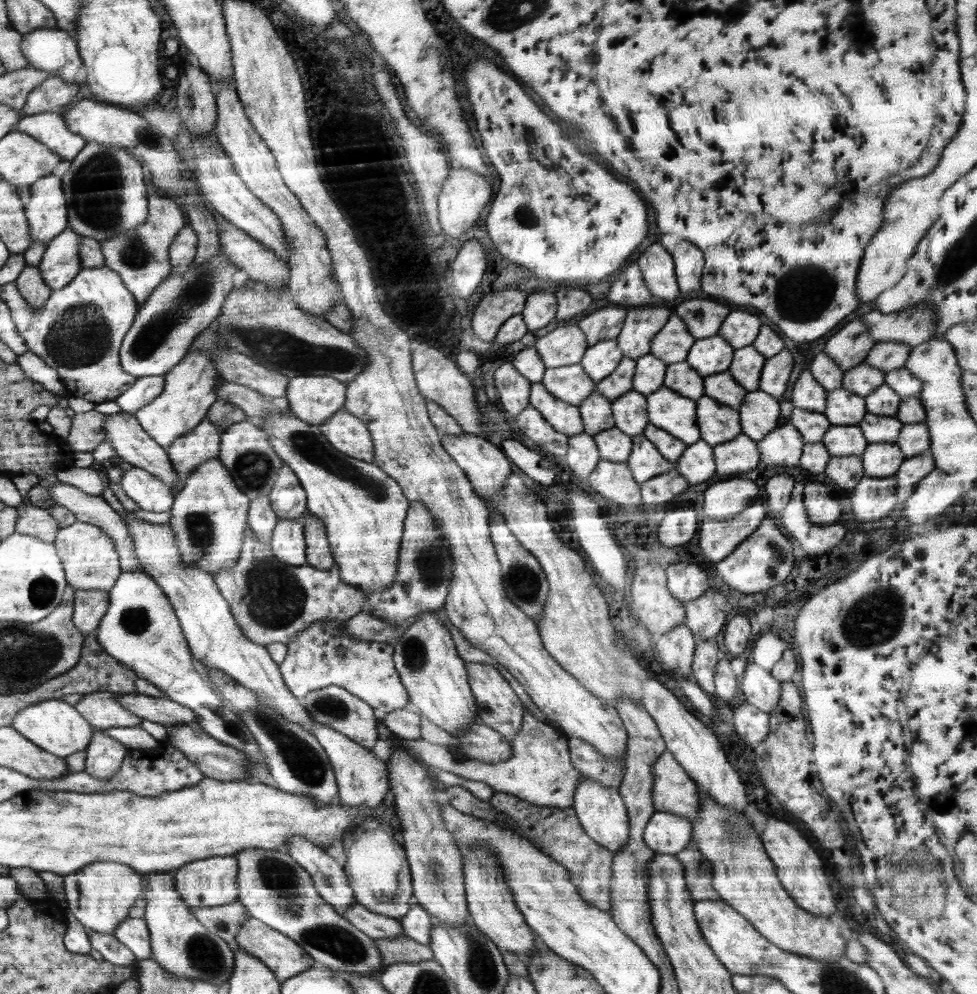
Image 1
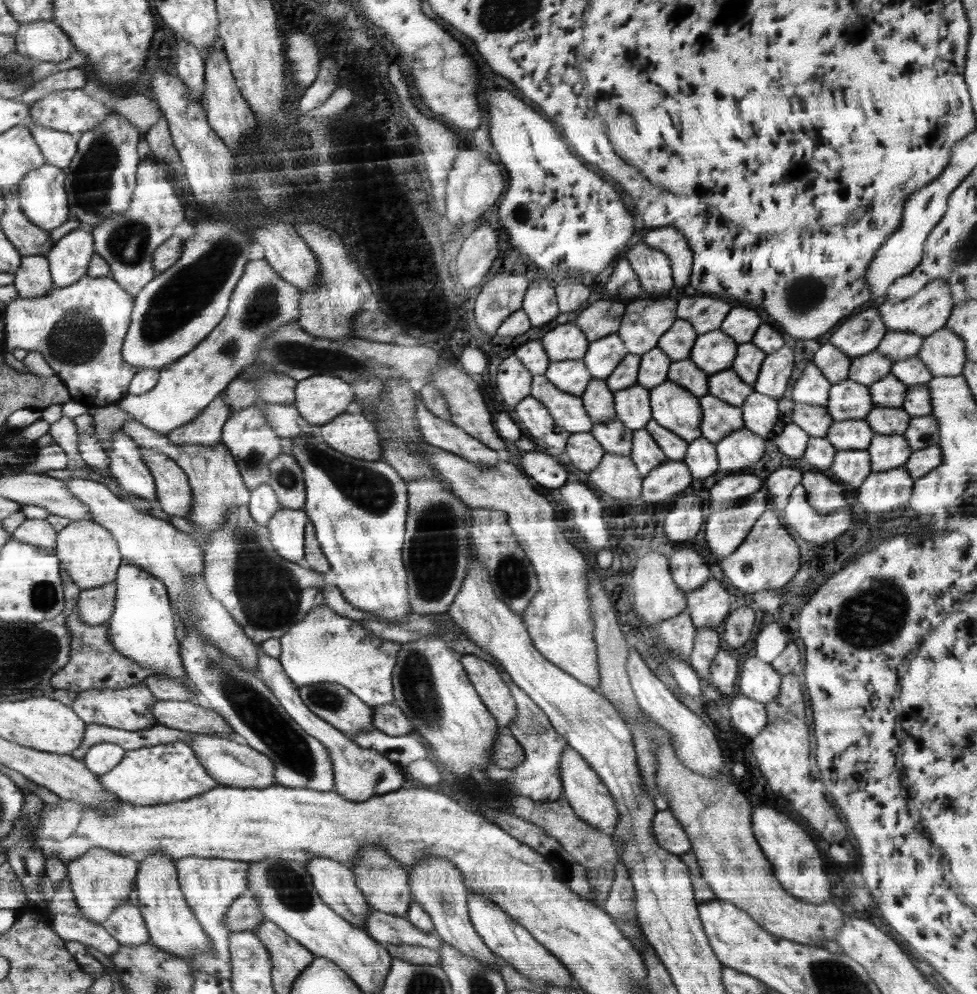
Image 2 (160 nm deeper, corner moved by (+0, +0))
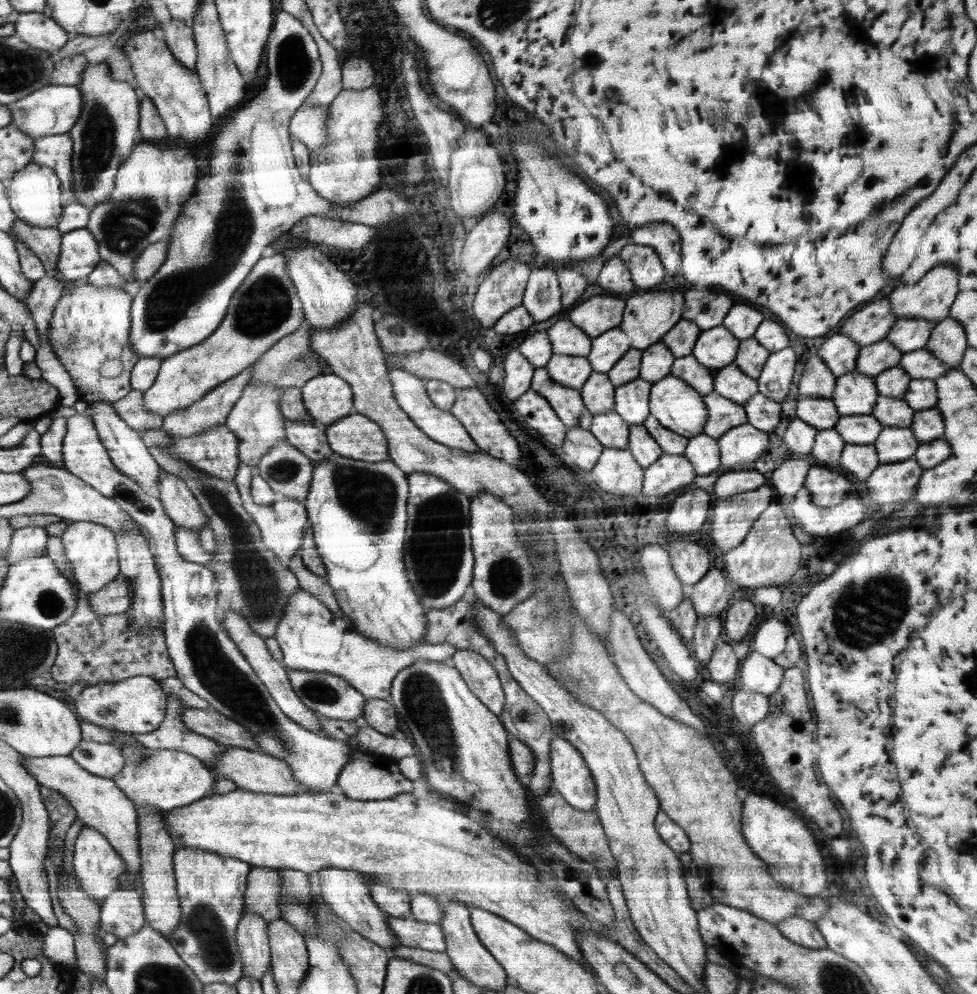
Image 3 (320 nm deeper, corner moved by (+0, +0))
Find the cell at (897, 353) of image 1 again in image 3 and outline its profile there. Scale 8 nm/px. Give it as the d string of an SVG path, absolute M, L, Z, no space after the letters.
M900 317L890 329L886 339L903 353L912 352L925 346L935 326L934 321Z

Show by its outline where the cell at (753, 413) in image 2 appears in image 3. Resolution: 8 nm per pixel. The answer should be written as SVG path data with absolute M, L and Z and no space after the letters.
M758 392L743 405L747 415L747 424L765 433L778 426L782 417L780 403Z

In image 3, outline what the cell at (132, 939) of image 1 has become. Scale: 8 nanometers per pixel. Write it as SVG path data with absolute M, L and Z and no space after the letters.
M136 889L116 890L101 906L99 927L120 939L138 933L146 924L142 894Z

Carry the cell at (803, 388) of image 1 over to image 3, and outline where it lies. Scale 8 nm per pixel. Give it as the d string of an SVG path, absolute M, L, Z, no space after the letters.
M816 354L804 366L803 375L799 380L799 396L830 399L837 378L832 374L828 365Z

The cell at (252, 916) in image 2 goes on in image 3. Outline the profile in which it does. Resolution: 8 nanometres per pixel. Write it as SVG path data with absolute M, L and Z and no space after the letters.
M255 867L251 870L247 880L246 897L244 898L244 913L250 911L260 915L267 923L278 920L281 917L280 889L282 889L282 880L277 869L266 867Z

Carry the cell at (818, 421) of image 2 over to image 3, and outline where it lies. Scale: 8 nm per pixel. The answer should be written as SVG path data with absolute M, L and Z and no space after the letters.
M799 397L795 413L818 431L831 429L841 417L832 399L826 397Z

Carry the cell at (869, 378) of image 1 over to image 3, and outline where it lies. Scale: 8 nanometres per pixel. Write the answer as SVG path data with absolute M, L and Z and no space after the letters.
M888 339L863 346L856 359L856 370L860 374L874 378L893 366L899 364L903 352Z

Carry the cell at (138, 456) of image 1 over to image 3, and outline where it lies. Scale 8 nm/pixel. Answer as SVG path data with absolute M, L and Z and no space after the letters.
M162 469L155 490L162 500L164 510L176 525L189 528L196 533L197 530L209 524L207 514L203 511L198 499L178 475Z

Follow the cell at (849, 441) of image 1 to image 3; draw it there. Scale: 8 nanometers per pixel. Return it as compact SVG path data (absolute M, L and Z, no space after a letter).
M870 414L841 416L834 428L848 445L869 445L878 438L883 426Z

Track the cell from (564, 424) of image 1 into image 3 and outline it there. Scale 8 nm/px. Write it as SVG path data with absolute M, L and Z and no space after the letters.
M545 368L534 369L531 389L550 403L554 413L566 427L589 430L593 415L585 407L580 389L557 383Z

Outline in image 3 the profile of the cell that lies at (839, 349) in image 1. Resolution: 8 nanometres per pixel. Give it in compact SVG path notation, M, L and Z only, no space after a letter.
M886 297L857 310L846 320L840 333L849 336L861 347L868 346L886 339L897 319Z

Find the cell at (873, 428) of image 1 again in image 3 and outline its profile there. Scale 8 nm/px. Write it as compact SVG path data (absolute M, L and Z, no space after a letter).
M878 397L872 416L881 422L883 427L910 427L915 410L903 398Z

